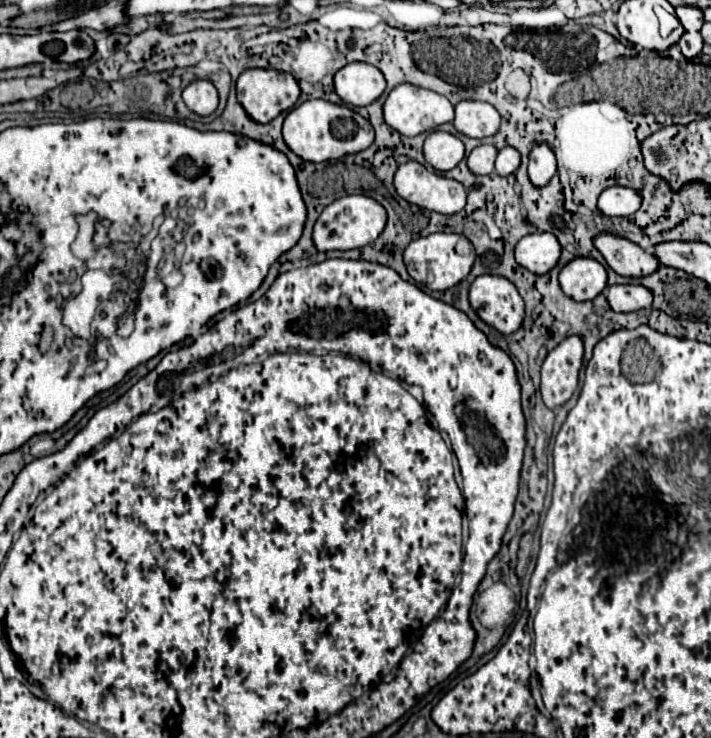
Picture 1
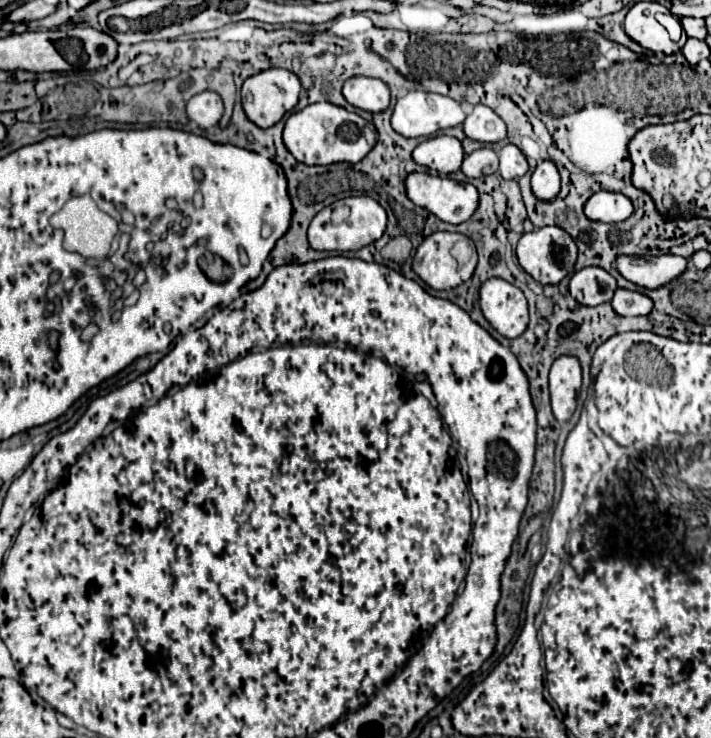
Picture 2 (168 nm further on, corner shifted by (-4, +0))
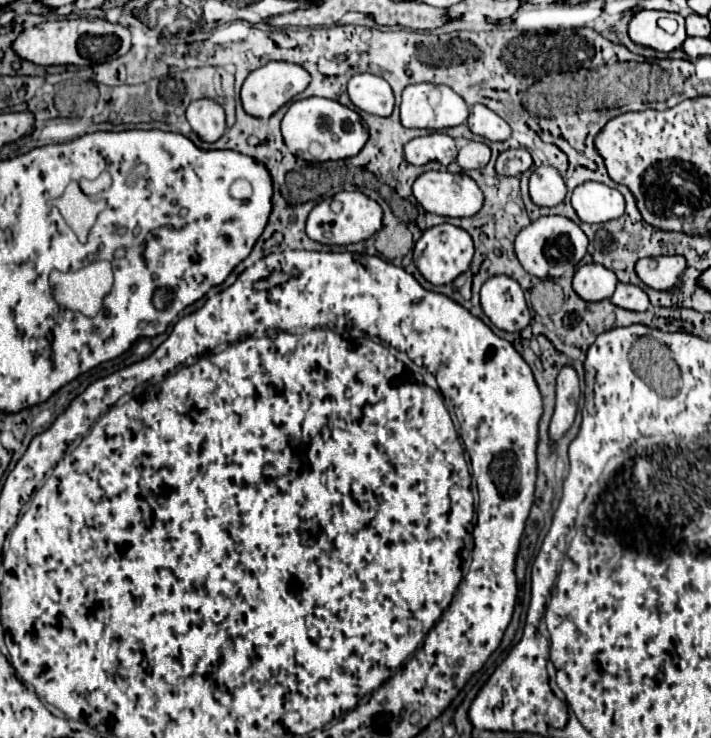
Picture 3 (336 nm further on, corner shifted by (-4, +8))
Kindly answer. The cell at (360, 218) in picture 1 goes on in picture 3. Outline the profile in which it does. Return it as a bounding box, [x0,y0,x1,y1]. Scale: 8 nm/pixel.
[306,191,382,245]

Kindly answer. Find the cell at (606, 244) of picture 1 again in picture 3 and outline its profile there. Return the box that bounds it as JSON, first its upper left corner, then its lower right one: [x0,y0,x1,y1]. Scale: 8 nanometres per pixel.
[636,257,686,291]

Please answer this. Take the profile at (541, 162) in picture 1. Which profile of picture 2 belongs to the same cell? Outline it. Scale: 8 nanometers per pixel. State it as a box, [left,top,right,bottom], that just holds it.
[532,161,560,201]

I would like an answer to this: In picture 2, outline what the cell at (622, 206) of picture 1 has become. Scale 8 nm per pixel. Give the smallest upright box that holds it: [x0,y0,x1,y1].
[584,191,634,223]

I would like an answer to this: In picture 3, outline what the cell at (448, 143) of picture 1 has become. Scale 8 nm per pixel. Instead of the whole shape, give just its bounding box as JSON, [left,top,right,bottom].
[404,133,458,165]

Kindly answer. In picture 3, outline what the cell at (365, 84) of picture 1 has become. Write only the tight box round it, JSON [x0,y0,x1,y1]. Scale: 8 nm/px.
[348,73,394,117]

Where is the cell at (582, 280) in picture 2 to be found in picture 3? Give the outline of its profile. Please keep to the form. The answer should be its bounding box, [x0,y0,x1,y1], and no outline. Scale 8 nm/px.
[574,265,618,301]

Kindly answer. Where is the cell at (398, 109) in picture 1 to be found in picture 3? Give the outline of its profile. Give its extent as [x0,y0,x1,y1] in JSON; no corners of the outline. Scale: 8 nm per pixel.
[400,83,468,131]

